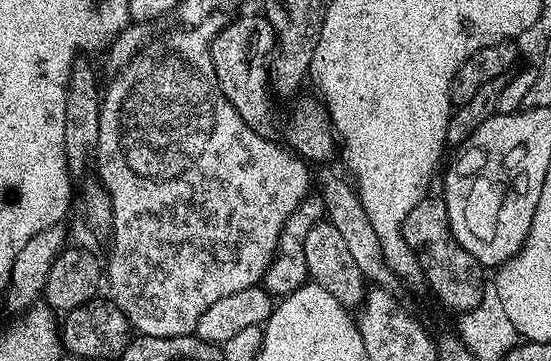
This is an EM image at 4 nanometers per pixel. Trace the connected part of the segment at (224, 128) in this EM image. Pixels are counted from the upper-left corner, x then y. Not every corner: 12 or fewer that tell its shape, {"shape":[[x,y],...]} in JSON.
{"shape":[[217,16],[100,100],[109,300],[185,337],[255,288],[307,162],[228,103]]}

